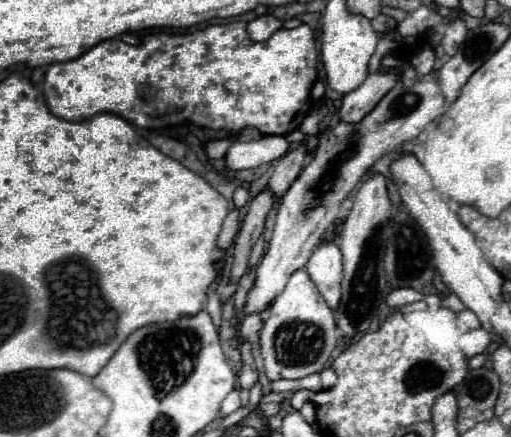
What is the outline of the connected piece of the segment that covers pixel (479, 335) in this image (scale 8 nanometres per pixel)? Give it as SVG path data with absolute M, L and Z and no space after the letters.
M476 328L476 330L470 330L460 336L458 348L464 352L466 358L472 358L476 354L482 354L490 342L492 342L490 332L486 332L484 328Z

